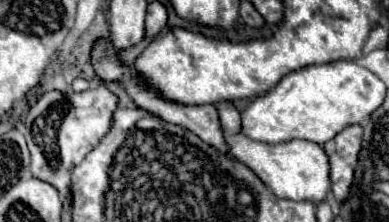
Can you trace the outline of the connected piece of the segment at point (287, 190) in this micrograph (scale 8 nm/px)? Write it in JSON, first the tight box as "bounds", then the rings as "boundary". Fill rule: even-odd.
{"bounds":[215,102,331,204],"boundary":[[[217,102],[215,108],[219,112],[219,122],[221,122],[221,130],[229,146],[229,152],[237,160],[247,164],[273,190],[275,196],[295,200],[295,202],[311,200],[315,204],[327,198],[329,188],[331,188],[329,160],[319,144],[307,142],[307,140],[289,140],[281,144],[267,144],[267,142],[251,140],[241,132],[241,112],[231,102]]]}

